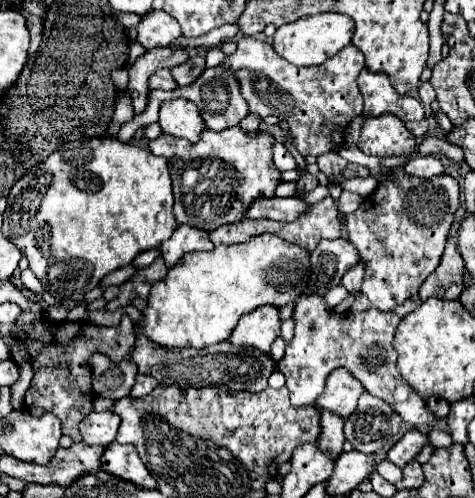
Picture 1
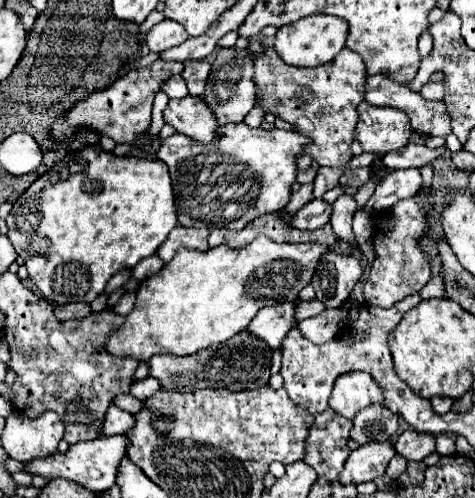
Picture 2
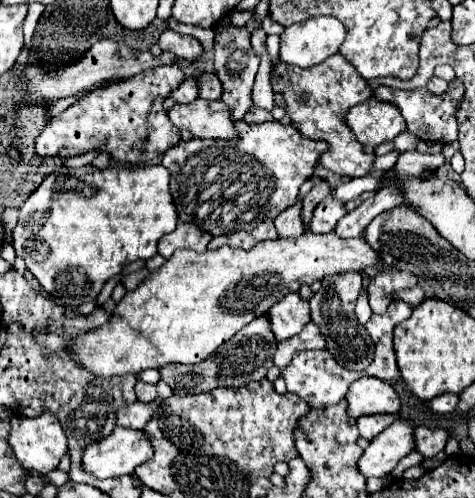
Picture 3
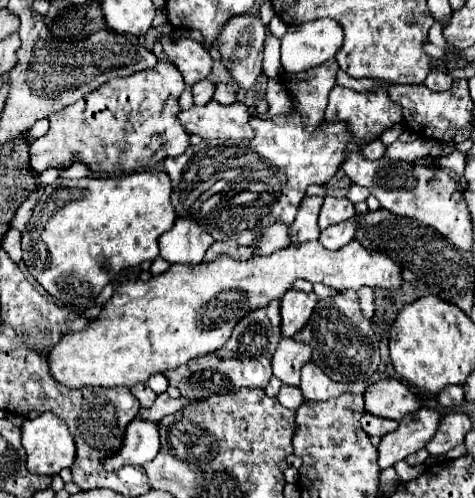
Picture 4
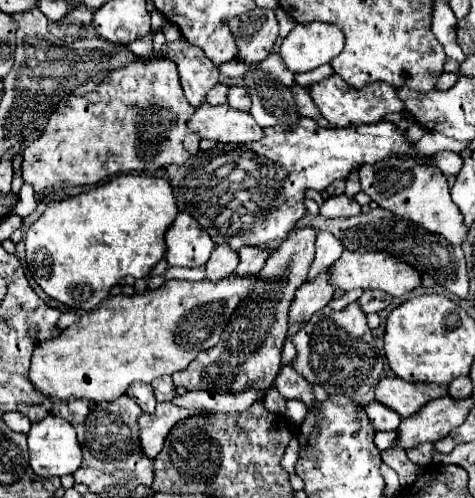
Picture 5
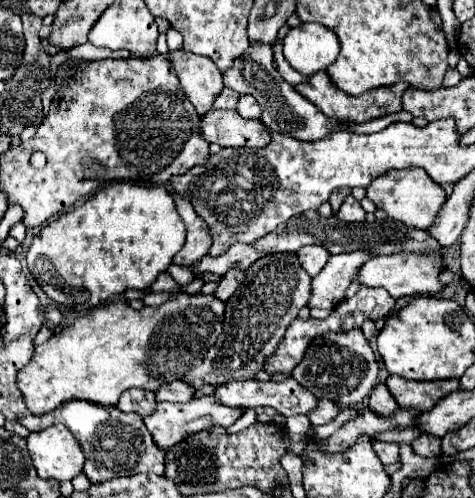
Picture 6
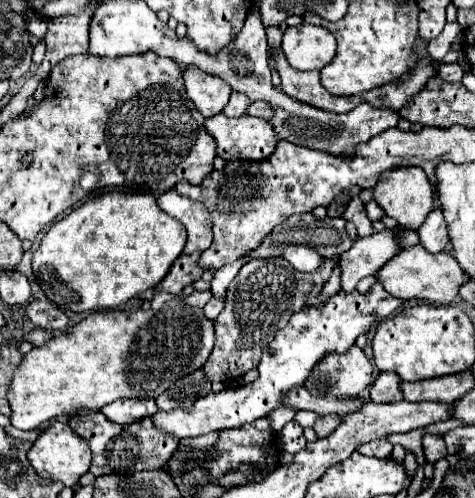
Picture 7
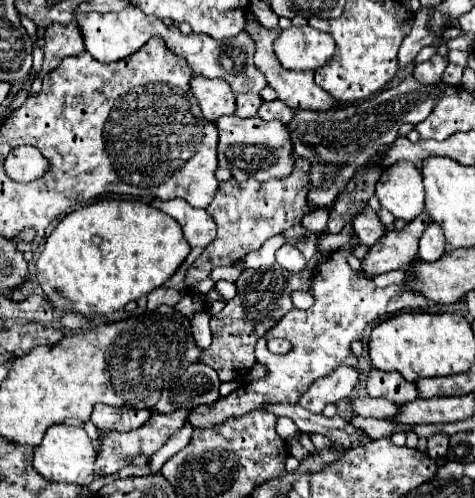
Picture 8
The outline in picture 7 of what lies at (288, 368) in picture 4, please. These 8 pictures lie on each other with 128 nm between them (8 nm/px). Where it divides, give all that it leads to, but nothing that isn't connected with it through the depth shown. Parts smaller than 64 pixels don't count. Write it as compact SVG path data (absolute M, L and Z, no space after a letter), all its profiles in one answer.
M326 414L326 416L318 416L318 420L316 420L316 424L314 424L314 430L318 432L318 438L324 438L324 436L328 436L338 424L340 424L340 416L338 416L338 414Z

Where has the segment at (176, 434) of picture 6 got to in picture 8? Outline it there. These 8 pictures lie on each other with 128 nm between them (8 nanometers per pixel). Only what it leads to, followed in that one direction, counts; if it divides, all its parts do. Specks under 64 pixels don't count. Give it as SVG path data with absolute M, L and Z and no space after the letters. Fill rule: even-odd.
M354 236L340 250L332 252L322 264L310 290L316 298L316 304L306 312L294 308L292 312L288 312L288 316L284 316L284 320L280 320L280 324L276 324L276 328L272 328L272 332L268 332L268 336L264 336L264 340L256 344L256 360L258 364L266 366L268 374L260 380L248 382L244 388L236 388L228 396L220 396L212 404L202 404L200 408L194 408L186 418L188 424L200 430L220 426L228 418L240 418L254 410L264 410L268 404L296 404L298 398L312 386L312 382L332 372L332 368L340 364L358 364L354 352L350 350L350 344L352 340L362 338L362 332L370 322L392 316L402 308L434 306L432 302L424 300L424 296L412 294L404 286L378 288L370 278L354 272L348 266L346 256L352 252L352 246L356 242L358 240ZM272 338L286 338L292 344L292 350L286 354L272 354L266 346L266 342Z

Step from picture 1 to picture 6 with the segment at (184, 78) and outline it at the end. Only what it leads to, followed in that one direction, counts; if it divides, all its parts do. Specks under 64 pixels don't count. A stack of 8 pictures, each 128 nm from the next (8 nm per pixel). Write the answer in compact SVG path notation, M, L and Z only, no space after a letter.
M240 94L236 110L238 110L238 114L240 114L242 118L260 118L260 106L258 106L258 102L256 102L254 96Z

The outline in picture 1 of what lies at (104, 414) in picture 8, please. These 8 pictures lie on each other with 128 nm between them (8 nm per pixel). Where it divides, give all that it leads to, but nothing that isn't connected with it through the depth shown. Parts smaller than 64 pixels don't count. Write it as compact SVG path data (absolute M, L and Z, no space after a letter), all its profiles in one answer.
M138 374L138 376L136 376L136 384L134 384L130 396L134 396L134 398L142 398L142 396L150 394L150 392L156 388L156 384L158 384L158 382L156 382L152 376Z

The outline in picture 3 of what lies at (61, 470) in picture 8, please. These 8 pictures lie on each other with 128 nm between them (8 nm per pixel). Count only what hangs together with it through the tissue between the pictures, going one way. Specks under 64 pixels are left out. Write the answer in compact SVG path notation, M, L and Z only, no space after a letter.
M44 412L38 418L26 418L26 416L12 416L10 418L10 436L8 436L8 444L12 446L18 462L24 468L32 468L40 474L48 474L50 470L54 470L62 458L62 454L68 450L66 448L66 434L60 426L60 422L56 420L56 416L52 412Z

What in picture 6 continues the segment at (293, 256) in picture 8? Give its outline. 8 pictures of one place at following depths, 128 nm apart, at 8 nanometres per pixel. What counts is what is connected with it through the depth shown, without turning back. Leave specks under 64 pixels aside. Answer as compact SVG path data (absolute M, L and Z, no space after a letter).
M310 244L298 250L298 260L310 276L316 276L330 260L330 252L322 244Z

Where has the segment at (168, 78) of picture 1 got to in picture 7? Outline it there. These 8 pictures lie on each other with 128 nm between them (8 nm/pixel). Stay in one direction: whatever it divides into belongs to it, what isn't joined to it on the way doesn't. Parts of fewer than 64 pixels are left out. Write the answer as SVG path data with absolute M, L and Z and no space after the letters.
M232 92L230 100L228 100L226 108L224 108L224 114L226 114L226 116L242 116L242 114L246 112L248 104L250 104L248 96L244 96L244 94L240 94L240 92Z

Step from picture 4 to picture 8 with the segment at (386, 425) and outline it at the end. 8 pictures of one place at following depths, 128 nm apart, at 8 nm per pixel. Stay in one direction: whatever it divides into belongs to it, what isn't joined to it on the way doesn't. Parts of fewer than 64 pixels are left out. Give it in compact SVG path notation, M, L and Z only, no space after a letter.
M370 370L366 390L368 390L368 396L386 398L394 404L406 404L406 402L412 402L418 398L416 386L408 384L398 372Z

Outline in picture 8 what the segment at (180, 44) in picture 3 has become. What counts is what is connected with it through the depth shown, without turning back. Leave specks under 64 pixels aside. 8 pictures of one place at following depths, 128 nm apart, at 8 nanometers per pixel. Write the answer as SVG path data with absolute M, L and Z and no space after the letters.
M194 76L190 80L190 88L192 88L206 120L214 122L216 118L220 118L224 114L234 114L234 110L236 110L234 94L230 90L230 84L224 82L222 78L208 80L204 76Z

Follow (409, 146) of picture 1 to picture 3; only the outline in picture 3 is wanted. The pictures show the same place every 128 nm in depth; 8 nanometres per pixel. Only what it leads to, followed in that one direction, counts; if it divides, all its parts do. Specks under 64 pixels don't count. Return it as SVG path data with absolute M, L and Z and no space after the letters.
M368 98L366 102L350 108L346 114L346 124L352 128L356 140L362 146L372 148L406 132L406 120L402 112L396 106L376 98Z

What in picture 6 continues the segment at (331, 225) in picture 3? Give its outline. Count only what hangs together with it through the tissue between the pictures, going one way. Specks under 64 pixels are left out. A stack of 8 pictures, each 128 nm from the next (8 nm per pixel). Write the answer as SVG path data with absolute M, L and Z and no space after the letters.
M346 196L340 210L336 212L336 216L344 222L364 222L364 214L366 214L364 208L360 206L358 200L354 200L354 196Z

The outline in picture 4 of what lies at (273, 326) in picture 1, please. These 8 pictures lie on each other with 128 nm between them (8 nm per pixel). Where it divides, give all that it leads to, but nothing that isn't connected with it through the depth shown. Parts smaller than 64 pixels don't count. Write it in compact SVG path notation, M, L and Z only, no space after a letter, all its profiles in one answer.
M288 290L282 296L280 304L280 316L282 316L282 336L294 336L298 334L304 324L308 322L318 298L314 292L306 294L300 290Z

